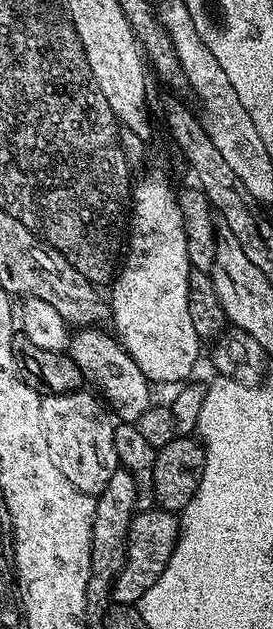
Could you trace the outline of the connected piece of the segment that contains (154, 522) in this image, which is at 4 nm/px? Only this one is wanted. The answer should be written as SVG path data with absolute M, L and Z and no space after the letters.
M153 508L143 513L135 512L132 523L128 527L128 543L126 558L114 580L113 604L137 606L138 600L164 575L164 567L168 567L168 559L172 559L172 551L178 542L180 521L171 510Z

